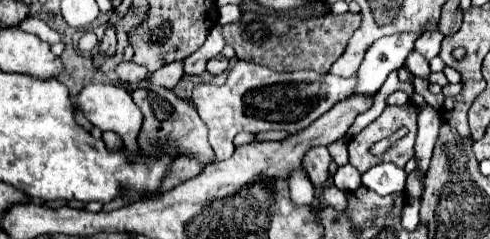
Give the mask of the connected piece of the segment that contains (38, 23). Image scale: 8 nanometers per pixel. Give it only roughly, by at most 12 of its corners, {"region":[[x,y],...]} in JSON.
{"region":[[28,16],[20,29],[40,37],[50,45],[61,37],[46,22]]}

